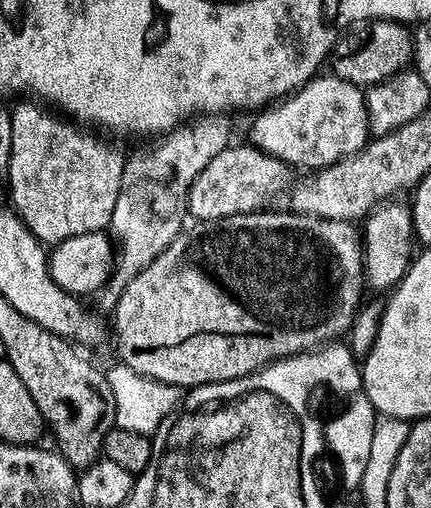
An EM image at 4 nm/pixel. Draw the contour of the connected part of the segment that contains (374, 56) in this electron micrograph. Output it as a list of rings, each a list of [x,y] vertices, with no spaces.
[[[370,21],[342,32],[333,44],[332,76],[362,87],[379,84],[401,70],[408,70],[413,59],[413,34],[408,24],[399,21]]]

